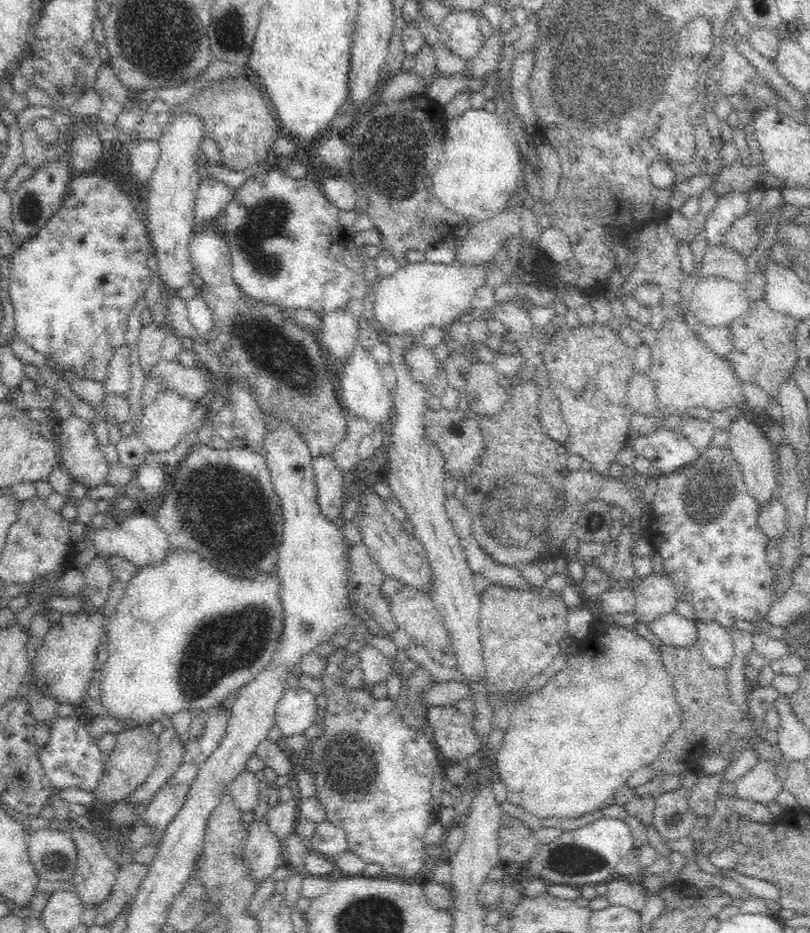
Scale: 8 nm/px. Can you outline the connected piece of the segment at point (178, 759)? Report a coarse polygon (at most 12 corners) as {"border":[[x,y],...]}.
{"border":[[174,727],[158,738],[160,758],[130,805],[151,800],[180,767],[185,744]]}

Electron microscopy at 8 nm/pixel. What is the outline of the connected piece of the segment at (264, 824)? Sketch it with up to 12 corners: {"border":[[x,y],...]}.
{"border":[[266,817],[249,826],[243,854],[264,881],[287,865],[282,840]]}

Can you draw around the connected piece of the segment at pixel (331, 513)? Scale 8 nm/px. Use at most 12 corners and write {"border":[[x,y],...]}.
{"border":[[330,455],[313,460],[320,513],[342,522],[342,474]]}

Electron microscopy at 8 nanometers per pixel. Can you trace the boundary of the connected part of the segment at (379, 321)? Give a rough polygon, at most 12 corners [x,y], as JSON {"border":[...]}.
{"border":[[490,264],[374,280],[373,324],[418,337],[473,314]]}

